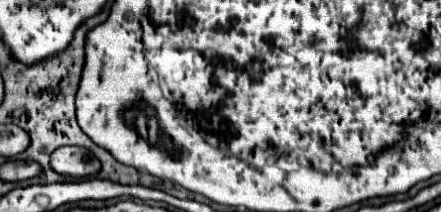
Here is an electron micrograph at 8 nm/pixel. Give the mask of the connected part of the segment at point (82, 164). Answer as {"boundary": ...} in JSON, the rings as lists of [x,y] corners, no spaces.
{"boundary":[[[62,146],[50,156],[52,168],[58,174],[68,174],[74,178],[84,178],[84,176],[96,176],[100,170],[98,158],[86,148],[80,146]]]}

